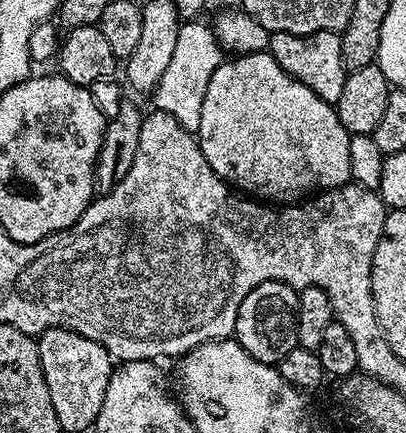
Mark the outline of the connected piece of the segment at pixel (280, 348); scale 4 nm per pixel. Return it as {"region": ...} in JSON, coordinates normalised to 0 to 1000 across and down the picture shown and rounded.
{"region":[[[653,649],[621,672],[611,672],[611,681],[601,681],[601,700],[591,700],[591,727],[581,727],[574,785],[586,788],[591,801],[601,801],[601,811],[611,811],[611,820],[621,820],[621,829],[640,829],[640,838],[650,838],[653,843],[682,845],[685,834],[700,829],[700,820],[709,820],[709,811],[734,804],[734,670],[719,665],[714,658],[702,658],[695,649]]]}

